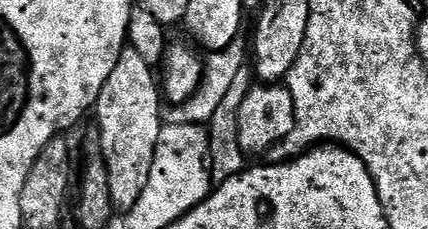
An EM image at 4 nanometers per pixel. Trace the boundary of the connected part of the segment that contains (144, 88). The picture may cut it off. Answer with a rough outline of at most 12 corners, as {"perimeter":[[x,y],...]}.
{"perimeter":[[126,45],[97,98],[111,201],[143,197],[163,126],[154,68]]}

